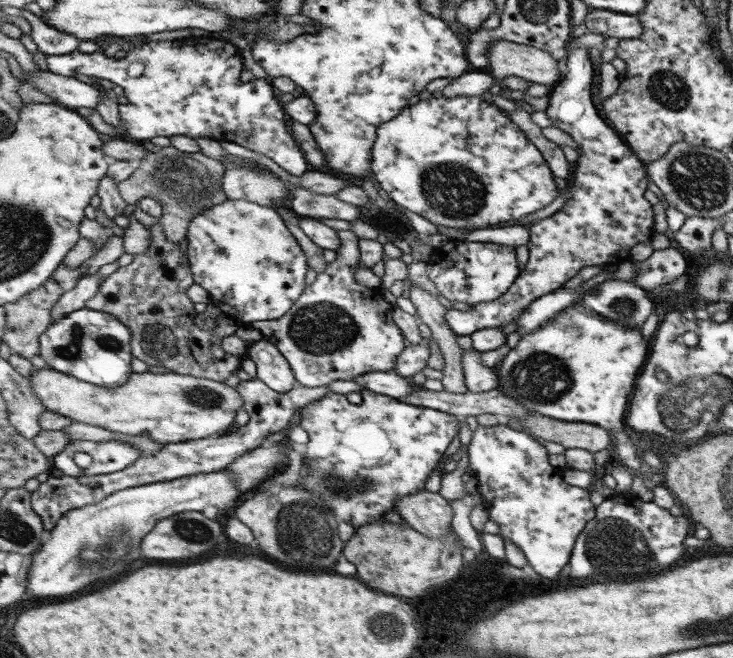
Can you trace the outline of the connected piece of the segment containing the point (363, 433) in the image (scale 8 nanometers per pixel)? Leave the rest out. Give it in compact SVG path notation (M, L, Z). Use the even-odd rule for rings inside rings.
M362 389L359 392L361 401L358 404L351 404L347 401L347 398L343 394L334 394L329 392L321 398L311 401L304 407L299 409L299 428L302 428L308 436L308 441L306 443L306 452L303 454L305 458L304 464L308 466L308 477L306 477L297 486L305 489L306 491L312 492L312 494L321 496L321 500L328 506L328 510L331 511L337 522L345 521L351 525L353 530L357 528L363 528L363 525L369 524L369 522L383 519L383 512L394 510L394 502L397 499L402 499L402 496L410 495L415 491L422 491L421 486L425 482L425 479L431 474L431 471L439 464L441 455L445 452L445 448L449 446L449 442L453 440L453 436L458 433L458 418L456 416L447 414L446 412L441 412L432 408L418 407L415 405L410 405L404 402L398 401L397 399L375 394L373 392Z

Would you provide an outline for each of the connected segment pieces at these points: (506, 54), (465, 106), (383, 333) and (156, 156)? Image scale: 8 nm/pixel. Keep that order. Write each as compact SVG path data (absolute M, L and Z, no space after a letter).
M497 40L487 48L486 55L495 80L516 76L535 84L543 84L549 90L561 80L557 61L537 48Z
M456 96L455 98L429 97L429 99L419 99L416 104L406 104L391 120L380 124L375 132L374 141L371 147L370 171L372 178L381 190L384 190L391 201L399 206L403 206L409 212L415 212L434 225L447 226L447 228L473 228L482 229L486 226L495 226L499 222L515 220L525 214L531 214L539 208L547 206L555 197L559 196L559 189L553 183L553 175L547 163L537 148L525 137L523 132L514 125L515 119L508 118L507 113L497 108L491 103L486 103L481 96Z
M349 229L336 230L341 246L335 249L337 258L325 266L323 272L316 275L315 280L305 286L301 295L295 300L290 310L275 321L257 321L248 325L258 330L263 339L275 345L292 368L297 385L313 389L326 387L336 380L351 381L357 375L366 372L391 372L394 360L406 347L404 338L392 320L393 308L381 298L381 288L365 288L356 284L353 272L358 267L358 238Z
M169 144L165 148L148 152L142 157L138 168L116 185L119 196L126 204L137 204L143 197L155 199L160 206L158 225L167 240L178 244L186 238L186 228L192 217L226 199L221 190L220 178L223 173L222 164L215 159L199 152L181 152Z

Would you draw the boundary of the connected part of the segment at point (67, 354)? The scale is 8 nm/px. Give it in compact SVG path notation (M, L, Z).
M81 308L47 326L38 336L38 354L53 370L103 388L125 384L131 374L130 334L115 316Z

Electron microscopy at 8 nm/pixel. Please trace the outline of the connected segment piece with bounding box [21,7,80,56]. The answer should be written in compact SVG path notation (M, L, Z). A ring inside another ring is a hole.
M21 8L21 16L30 24L30 37L44 55L57 56L77 51L79 40L70 34L47 26L41 19Z

